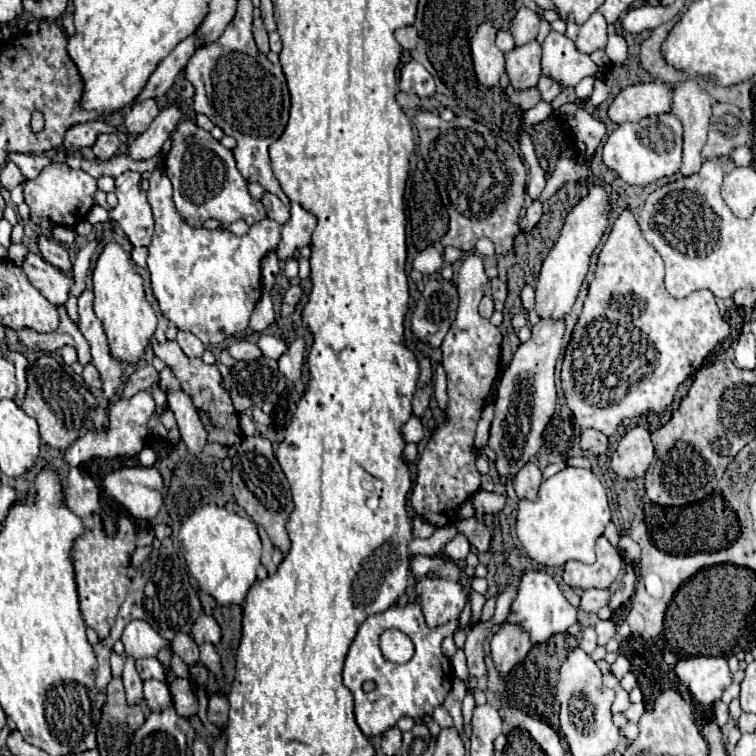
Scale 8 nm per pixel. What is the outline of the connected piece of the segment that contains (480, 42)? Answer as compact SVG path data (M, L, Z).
M483 21L471 39L471 57L475 75L481 85L499 85L499 77L505 71L505 55L495 43L497 27L491 21Z

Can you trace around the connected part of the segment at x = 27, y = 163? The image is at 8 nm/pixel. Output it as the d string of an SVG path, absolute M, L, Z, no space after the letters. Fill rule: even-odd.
M63 151L55 153L53 159L51 159L51 157L45 157L45 155L22 154L16 152L11 152L7 155L7 161L14 161L14 163L17 163L17 167L23 171L25 179L35 179L37 173L39 173L45 165L49 165L51 161L61 161L61 159L65 159L65 153L63 153Z

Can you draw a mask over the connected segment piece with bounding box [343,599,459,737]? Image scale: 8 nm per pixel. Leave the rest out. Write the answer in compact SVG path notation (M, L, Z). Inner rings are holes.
M419 599L407 605L395 603L389 609L365 619L365 623L359 627L357 637L349 647L343 667L343 683L355 697L355 719L365 737L375 737L385 733L403 715L409 715L413 719L423 719L425 715L431 715L437 705L443 703L443 699L451 691L453 673L449 659L443 657L441 653L441 641L447 635L453 635L457 627L459 619L453 619L439 627L427 627ZM387 629L399 629L413 641L415 655L409 663L391 665L391 661L383 657L379 647L379 637ZM367 681L371 681L375 689L363 691L363 683Z

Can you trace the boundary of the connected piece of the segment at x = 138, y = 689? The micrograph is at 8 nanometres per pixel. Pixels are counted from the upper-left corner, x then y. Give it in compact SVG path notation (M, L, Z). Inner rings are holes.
M125 657L123 685L127 691L127 703L129 705L141 705L143 703L143 681L141 681L139 673L135 671L135 659L133 657Z

